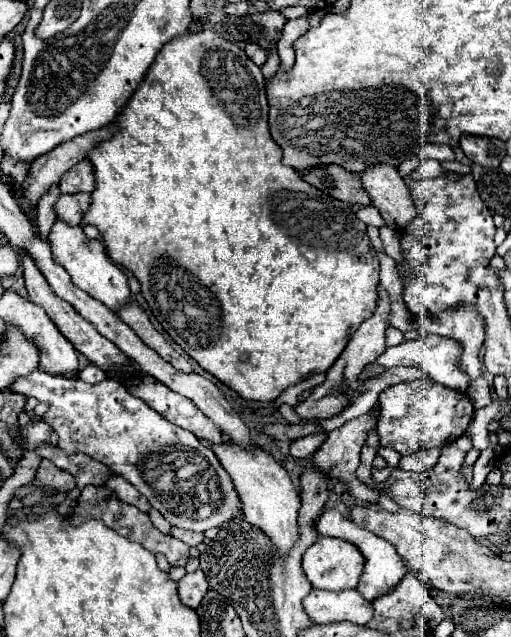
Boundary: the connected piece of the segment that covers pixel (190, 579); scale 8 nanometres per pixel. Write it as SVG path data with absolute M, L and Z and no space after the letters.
M196 570L192 574L186 574L180 582L178 582L178 596L182 600L182 604L186 604L188 608L196 610L202 602L202 598L208 592L208 580L204 576L204 572Z

